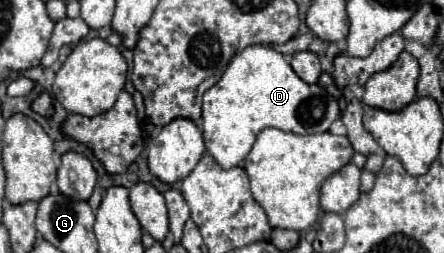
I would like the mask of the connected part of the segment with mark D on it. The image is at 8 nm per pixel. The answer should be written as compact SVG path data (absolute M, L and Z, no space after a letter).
M252 44L244 48L240 54L236 54L228 64L224 76L210 90L204 92L202 115L196 124L202 130L206 150L214 156L214 160L222 168L234 168L248 156L256 136L266 126L294 134L316 134L316 132L328 132L330 124L338 118L340 118L340 108L330 92L322 90L318 84L306 84L304 80L300 80L300 76L292 70L286 58L274 48L264 44Z

